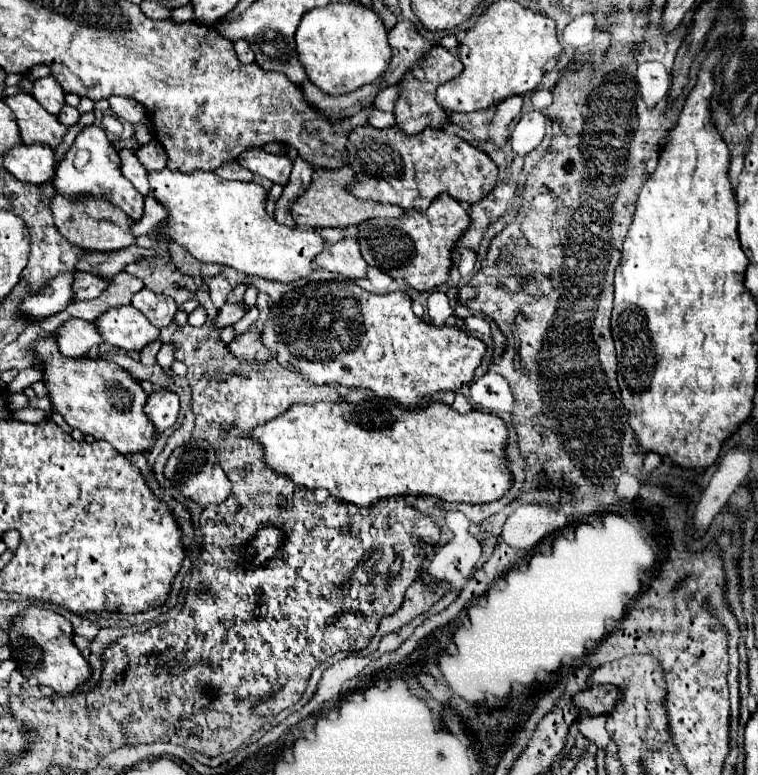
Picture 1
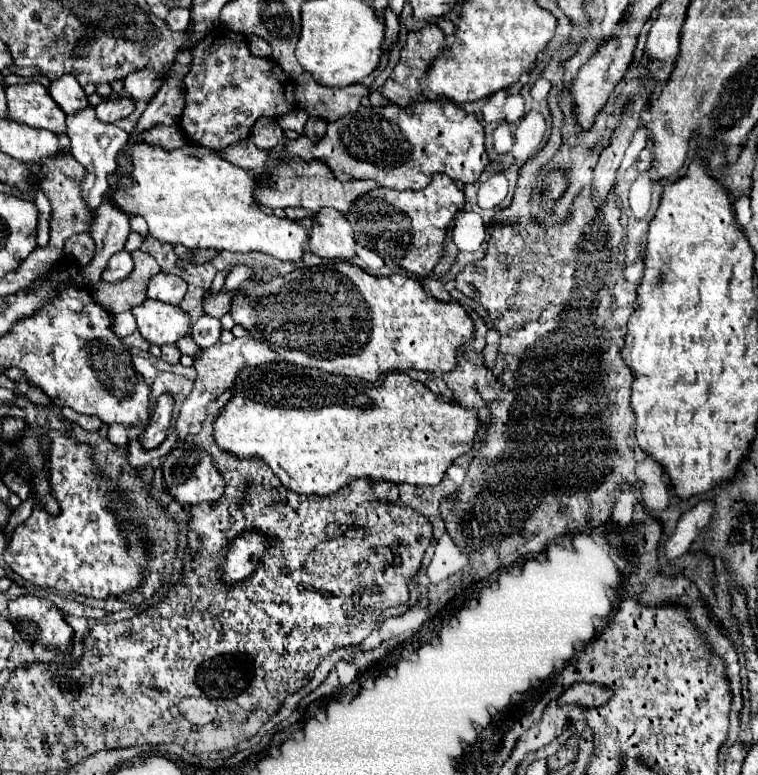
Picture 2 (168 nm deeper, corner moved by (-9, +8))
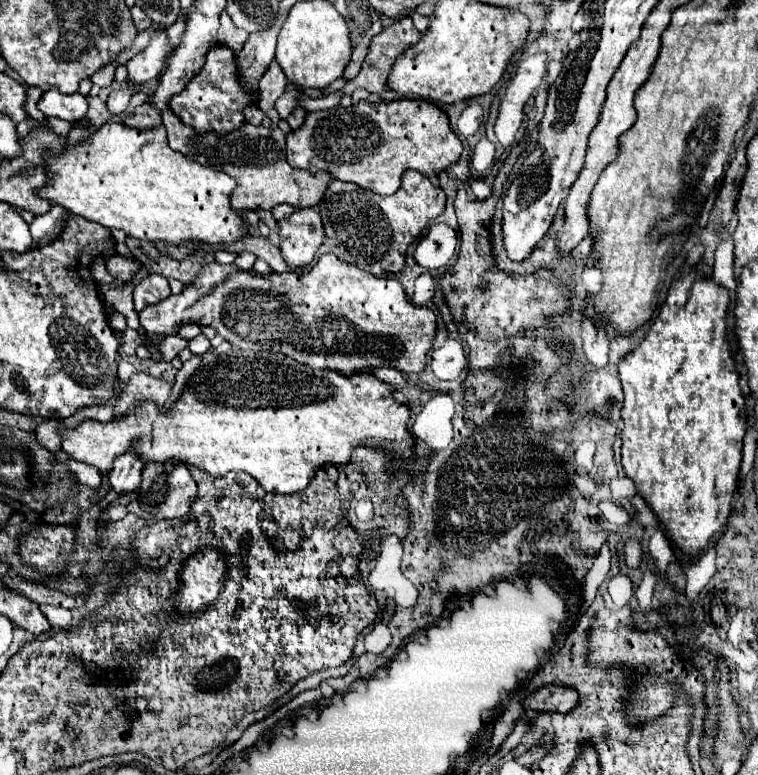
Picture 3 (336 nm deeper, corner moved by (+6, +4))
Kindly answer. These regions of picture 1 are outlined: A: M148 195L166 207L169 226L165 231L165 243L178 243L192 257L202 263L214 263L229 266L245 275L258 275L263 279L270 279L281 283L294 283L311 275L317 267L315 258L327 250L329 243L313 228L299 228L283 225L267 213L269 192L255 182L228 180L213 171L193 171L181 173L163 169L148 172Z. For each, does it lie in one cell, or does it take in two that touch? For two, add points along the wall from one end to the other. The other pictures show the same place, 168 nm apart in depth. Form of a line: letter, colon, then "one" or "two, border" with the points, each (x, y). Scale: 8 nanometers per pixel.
A: one

